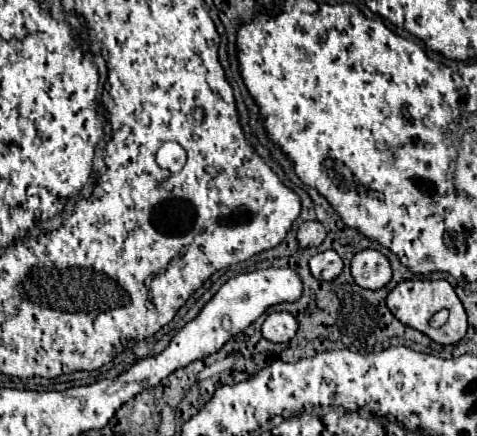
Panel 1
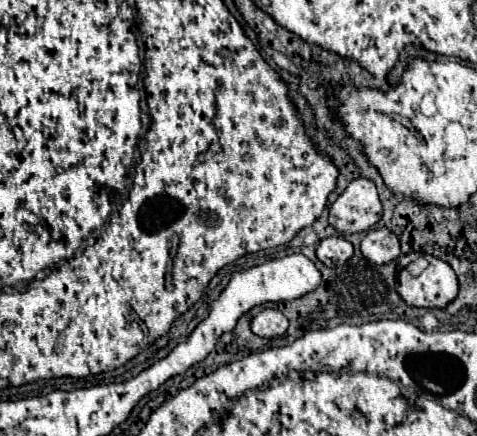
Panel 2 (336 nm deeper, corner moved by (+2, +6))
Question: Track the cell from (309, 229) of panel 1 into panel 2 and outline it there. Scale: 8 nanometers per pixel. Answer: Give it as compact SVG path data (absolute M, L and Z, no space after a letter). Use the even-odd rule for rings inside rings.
M356 178L330 206L328 222L340 234L370 230L382 216L376 186L366 178Z

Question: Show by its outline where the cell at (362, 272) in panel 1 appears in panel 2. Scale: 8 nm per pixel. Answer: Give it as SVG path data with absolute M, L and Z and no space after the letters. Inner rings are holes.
M376 228L366 234L360 250L362 250L362 256L372 264L384 266L398 258L400 242L388 228Z

